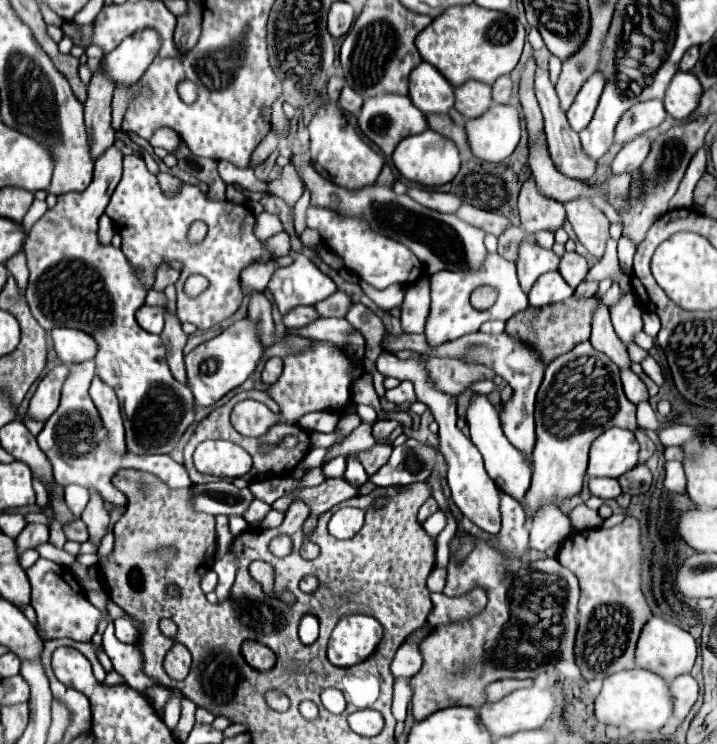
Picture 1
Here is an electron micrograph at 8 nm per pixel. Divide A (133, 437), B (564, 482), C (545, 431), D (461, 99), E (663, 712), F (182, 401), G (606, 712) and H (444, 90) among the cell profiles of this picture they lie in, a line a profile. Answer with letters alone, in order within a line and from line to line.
A F
B C
D
E G
H

